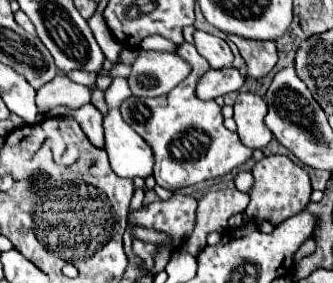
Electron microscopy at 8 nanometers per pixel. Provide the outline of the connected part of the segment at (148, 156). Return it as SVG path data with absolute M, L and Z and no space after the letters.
M113 78L113 84L105 90L105 98L109 104L109 114L105 116L105 122L103 122L103 126L105 126L105 150L109 154L111 168L117 176L121 176L121 178L147 178L153 174L153 164L155 164L153 150L139 134L135 134L135 130L131 130L131 126L127 126L123 122L123 118L119 114L119 102L123 102L129 96L131 96L131 90L129 90L129 84L125 78Z

